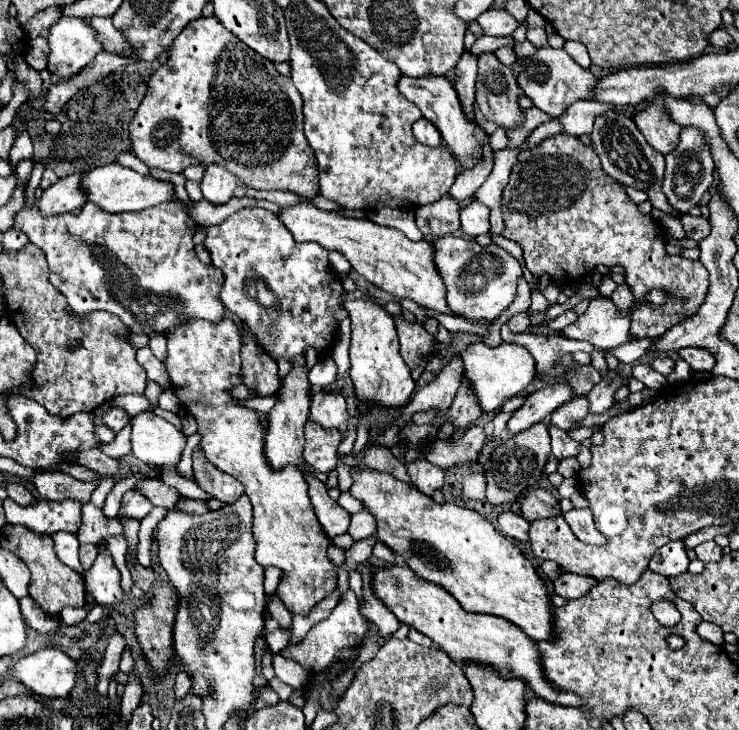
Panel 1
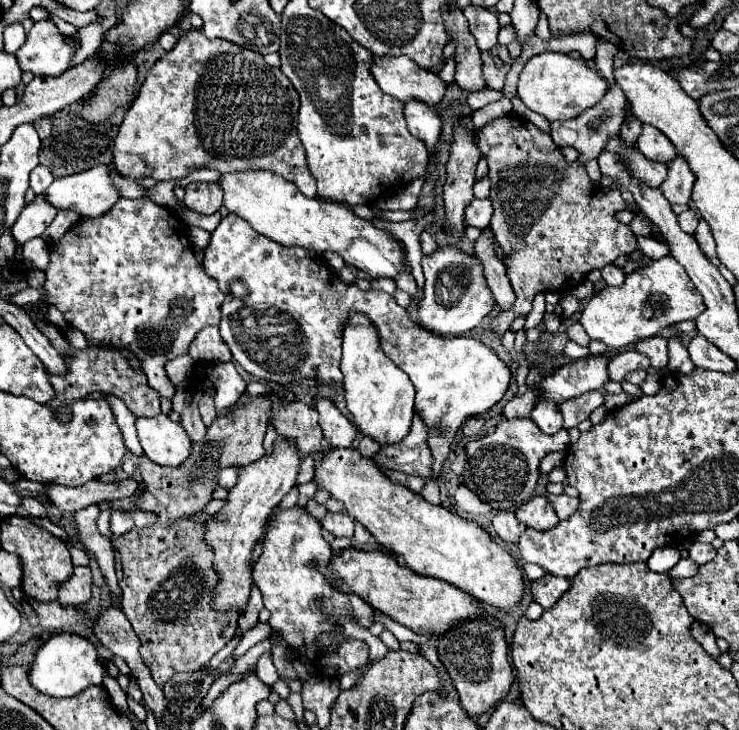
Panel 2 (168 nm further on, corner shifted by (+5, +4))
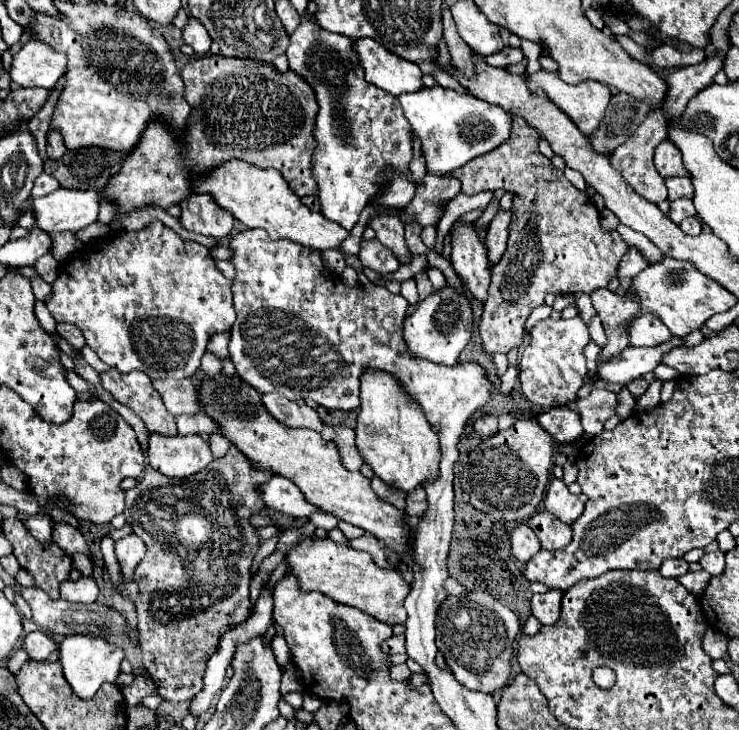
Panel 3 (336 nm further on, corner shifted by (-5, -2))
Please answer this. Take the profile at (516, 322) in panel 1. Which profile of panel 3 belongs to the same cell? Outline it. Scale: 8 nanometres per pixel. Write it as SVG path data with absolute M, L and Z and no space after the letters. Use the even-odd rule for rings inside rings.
M498 212L494 220L488 226L486 234L486 248L488 248L488 260L490 264L498 264L504 250L506 250L506 240L508 240L508 224L510 224L510 212Z

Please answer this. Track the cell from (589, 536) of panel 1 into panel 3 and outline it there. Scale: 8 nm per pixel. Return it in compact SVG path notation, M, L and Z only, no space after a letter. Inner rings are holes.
M556 478L550 482L550 488L548 488L546 500L544 500L544 508L566 524L576 522L580 518L580 514L584 512L584 504L580 502L580 498L570 494L566 484Z

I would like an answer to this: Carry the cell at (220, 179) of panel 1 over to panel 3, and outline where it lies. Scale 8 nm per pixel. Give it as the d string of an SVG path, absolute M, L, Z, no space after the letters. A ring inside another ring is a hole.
M192 194L190 198L186 198L182 202L180 222L186 230L206 234L216 240L228 236L234 228L234 216L228 210L222 210L214 202L214 198L210 198L210 194ZM192 204L196 206L196 210L190 208Z

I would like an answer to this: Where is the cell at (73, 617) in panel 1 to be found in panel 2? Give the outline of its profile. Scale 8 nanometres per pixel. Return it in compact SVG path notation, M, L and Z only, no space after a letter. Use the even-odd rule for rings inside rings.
M78 566L74 568L72 576L60 584L60 604L76 604L82 606L84 602L88 602L90 598L90 584L92 584L92 576L90 576L90 568L86 566Z

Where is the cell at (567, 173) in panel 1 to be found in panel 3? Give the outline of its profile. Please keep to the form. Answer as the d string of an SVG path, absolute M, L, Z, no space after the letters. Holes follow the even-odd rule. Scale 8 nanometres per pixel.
M522 118L512 120L510 138L498 146L496 150L490 150L474 160L470 160L460 170L452 172L462 180L462 192L464 194L480 194L496 188L504 188L506 192L512 192L512 208L514 222L510 222L510 236L508 236L508 248L502 256L502 260L492 266L492 284L488 290L488 300L484 314L480 318L480 338L484 344L484 350L488 354L496 352L510 352L514 346L522 344L524 338L524 322L532 314L532 310L540 304L544 304L546 294L590 294L596 288L608 286L608 282L616 276L616 266L620 258L628 252L626 242L622 236L614 230L602 230L600 226L600 210L594 206L594 202L586 196L586 192L574 188L564 172L554 168L554 164L538 152L538 132L530 130Z

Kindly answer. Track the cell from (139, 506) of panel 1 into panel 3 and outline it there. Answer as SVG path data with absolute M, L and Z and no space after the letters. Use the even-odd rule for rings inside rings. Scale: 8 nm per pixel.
M130 534L130 536L124 536L120 540L114 542L114 548L116 548L116 558L120 562L120 568L122 568L122 574L124 574L124 584L126 584L126 592L130 594L130 598L134 600L136 598L136 584L134 584L134 568L136 564L144 558L146 554L146 544L142 544L142 540L136 536L136 534Z

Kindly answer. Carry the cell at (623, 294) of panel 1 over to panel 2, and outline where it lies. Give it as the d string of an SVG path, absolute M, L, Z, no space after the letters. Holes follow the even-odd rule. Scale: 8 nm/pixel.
M608 264L602 268L602 278L608 286L620 286L624 282L624 270L616 264Z

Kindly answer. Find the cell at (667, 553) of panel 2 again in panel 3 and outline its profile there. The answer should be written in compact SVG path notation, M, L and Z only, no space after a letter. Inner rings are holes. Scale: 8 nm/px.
M674 558L674 560L666 560L662 566L660 566L660 574L666 576L666 578L678 578L682 574L688 572L688 562L684 558Z

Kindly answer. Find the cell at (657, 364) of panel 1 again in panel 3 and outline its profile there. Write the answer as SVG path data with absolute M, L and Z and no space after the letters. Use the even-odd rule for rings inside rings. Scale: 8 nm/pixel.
M646 314L634 322L630 328L632 346L660 346L672 338L670 330L652 314Z

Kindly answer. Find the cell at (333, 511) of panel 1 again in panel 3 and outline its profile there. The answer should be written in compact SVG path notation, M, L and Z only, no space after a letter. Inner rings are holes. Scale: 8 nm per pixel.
M364 534L364 536L360 536L360 538L352 538L352 540L348 540L348 544L350 544L352 548L356 548L356 550L368 552L368 554L374 558L374 562L376 562L378 566L394 568L392 564L386 562L386 554L384 554L384 550L380 548L380 542L378 542L372 534Z

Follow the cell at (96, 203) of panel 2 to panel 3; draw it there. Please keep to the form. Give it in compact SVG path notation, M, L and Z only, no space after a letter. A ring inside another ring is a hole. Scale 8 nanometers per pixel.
M58 188L56 192L34 200L36 226L48 234L62 230L78 232L80 228L96 222L100 200L102 196L98 190Z

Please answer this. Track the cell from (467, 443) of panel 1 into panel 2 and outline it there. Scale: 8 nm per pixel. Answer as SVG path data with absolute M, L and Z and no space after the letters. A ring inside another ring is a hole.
M468 418L462 426L462 432L466 436L480 436L482 434L482 428L484 428L484 418Z

